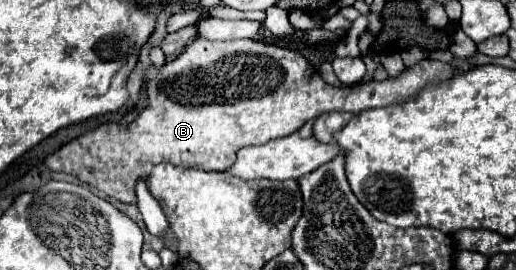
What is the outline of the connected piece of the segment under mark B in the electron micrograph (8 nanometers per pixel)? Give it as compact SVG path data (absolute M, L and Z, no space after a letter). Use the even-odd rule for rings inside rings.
M196 40L192 42L176 60L166 62L164 66L150 66L146 70L146 108L132 120L128 126L102 124L92 132L86 132L72 142L64 144L54 154L46 156L46 166L56 172L66 172L80 178L84 184L90 184L112 198L122 202L136 202L134 184L138 178L146 178L148 172L160 164L170 162L184 168L220 168L226 170L234 162L236 150L244 146L256 146L270 142L274 138L288 136L296 132L306 120L316 118L324 112L344 110L344 112L362 112L376 106L388 106L392 102L408 100L428 82L442 82L454 76L450 64L422 60L418 66L408 68L396 78L384 82L366 82L354 88L334 88L326 84L320 74L310 66L310 62L294 50L262 42L262 40L228 40L228 42L210 42Z

